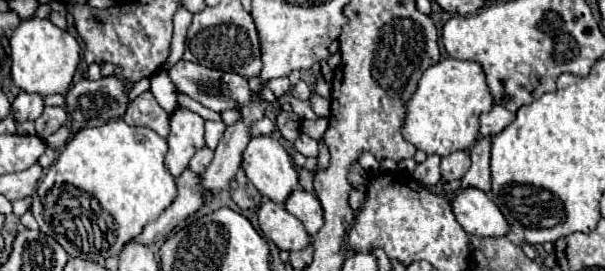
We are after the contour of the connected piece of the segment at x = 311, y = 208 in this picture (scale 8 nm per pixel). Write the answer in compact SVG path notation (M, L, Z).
M301 188L293 190L293 194L287 198L285 208L303 222L309 236L315 236L319 228L323 226L323 208L315 194L309 194Z

